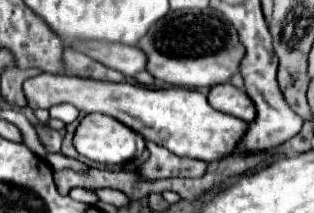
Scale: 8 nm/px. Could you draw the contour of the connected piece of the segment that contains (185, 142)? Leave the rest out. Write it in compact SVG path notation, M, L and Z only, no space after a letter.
M41 73L23 83L23 93L31 109L49 109L59 103L71 103L83 115L111 115L123 125L135 129L143 139L153 141L157 145L165 145L171 153L179 157L195 157L201 161L217 161L219 155L233 153L237 141L247 129L247 123L243 123L241 119L213 109L207 97L197 89L149 89L129 81L109 83L71 75Z

